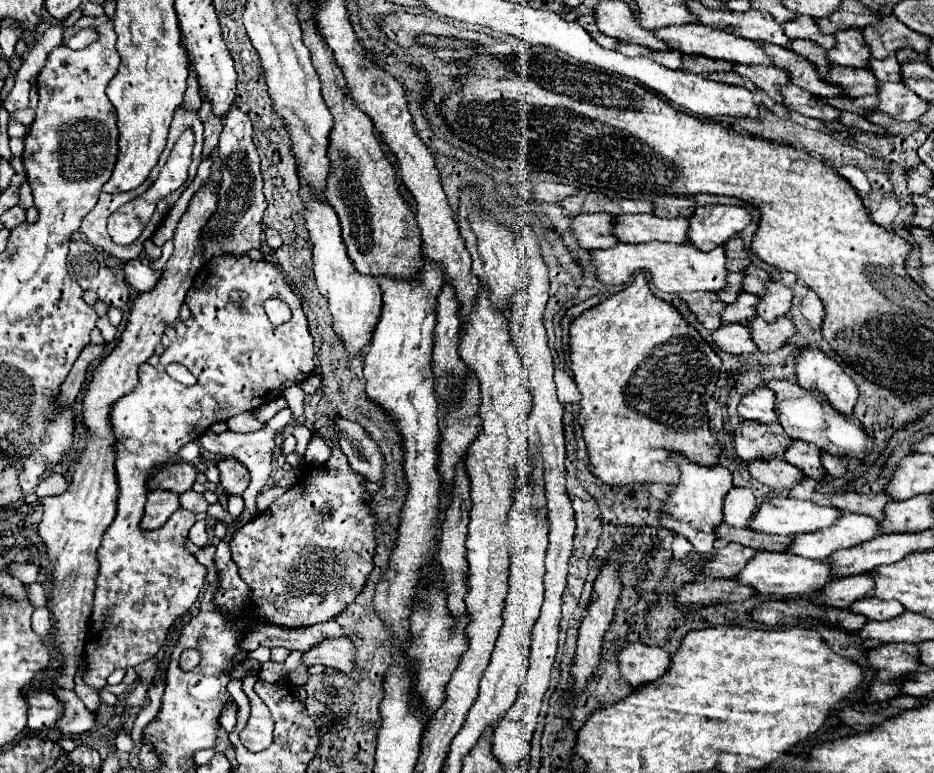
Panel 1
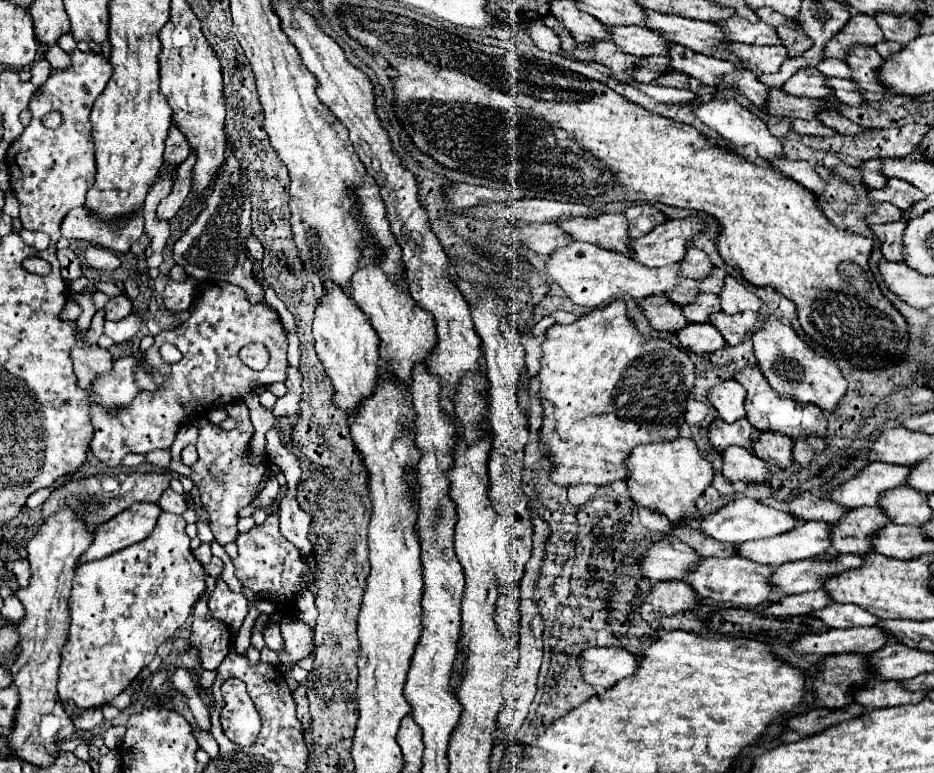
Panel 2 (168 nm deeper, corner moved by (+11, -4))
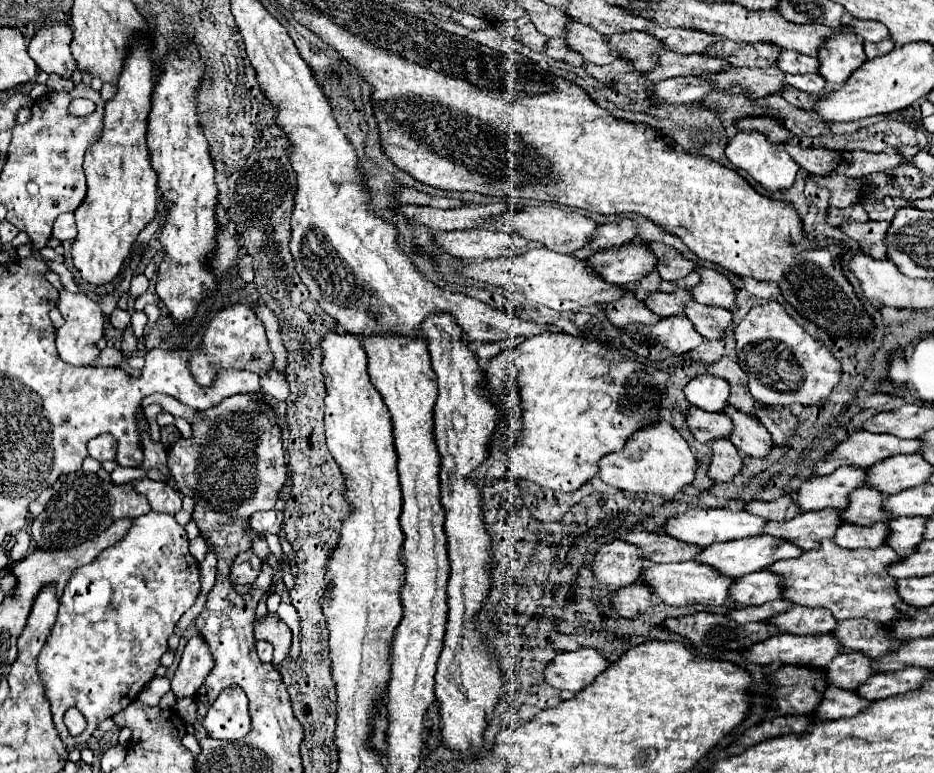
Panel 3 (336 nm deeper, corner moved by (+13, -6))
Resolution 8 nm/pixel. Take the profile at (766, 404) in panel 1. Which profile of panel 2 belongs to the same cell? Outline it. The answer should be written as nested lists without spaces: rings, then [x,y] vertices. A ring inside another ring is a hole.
[[[728,379],[726,383],[712,387],[706,395],[708,403],[718,411],[718,417],[722,417],[726,423],[734,423],[744,417],[744,397],[746,391],[736,379]]]

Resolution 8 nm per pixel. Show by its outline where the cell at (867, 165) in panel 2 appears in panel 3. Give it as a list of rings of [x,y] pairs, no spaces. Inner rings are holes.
[[[786,143],[784,149],[810,175],[822,175],[822,177],[830,175],[832,171],[836,171],[836,167],[840,163],[844,163],[842,153],[832,151],[832,149],[802,149],[802,147],[792,145],[792,143]]]

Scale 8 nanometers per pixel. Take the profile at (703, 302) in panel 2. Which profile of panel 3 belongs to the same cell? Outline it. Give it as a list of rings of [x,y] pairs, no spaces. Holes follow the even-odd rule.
[[[656,291],[646,299],[646,305],[662,317],[674,317],[674,315],[684,315],[684,307],[690,301],[692,295],[688,291],[678,291],[678,293]]]

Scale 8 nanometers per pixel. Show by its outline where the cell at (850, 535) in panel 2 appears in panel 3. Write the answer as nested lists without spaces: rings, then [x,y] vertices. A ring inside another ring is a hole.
[[[822,509],[814,513],[796,515],[794,519],[784,523],[770,521],[770,525],[766,525],[766,535],[798,541],[798,545],[802,545],[802,549],[808,551],[808,549],[816,549],[816,541],[832,539],[842,523],[844,519],[840,509]]]

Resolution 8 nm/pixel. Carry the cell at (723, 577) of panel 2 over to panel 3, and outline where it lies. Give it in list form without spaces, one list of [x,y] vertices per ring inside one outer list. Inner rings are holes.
[[[686,561],[686,563],[666,563],[666,565],[650,565],[646,573],[642,573],[642,581],[652,587],[652,593],[664,601],[666,605],[726,605],[730,599],[730,587],[734,583],[732,577],[720,573],[712,565]]]

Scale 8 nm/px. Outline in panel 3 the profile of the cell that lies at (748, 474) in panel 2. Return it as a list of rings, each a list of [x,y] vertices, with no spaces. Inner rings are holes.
[[[718,439],[712,443],[712,465],[708,469],[712,481],[732,481],[742,465],[742,457],[730,439]]]

